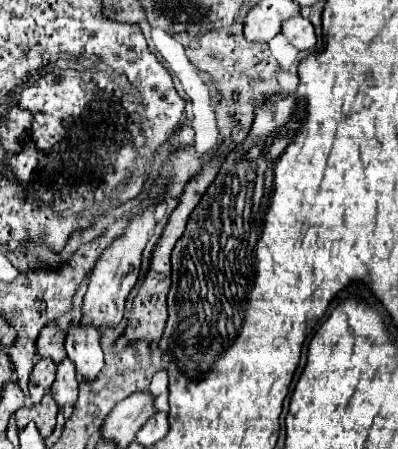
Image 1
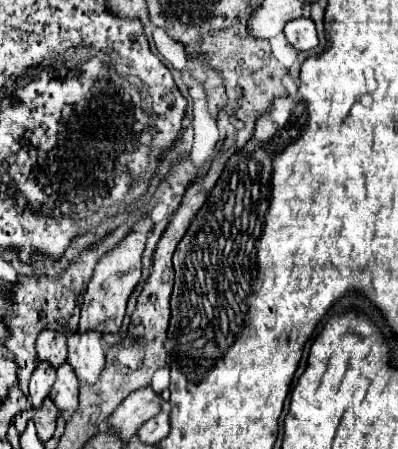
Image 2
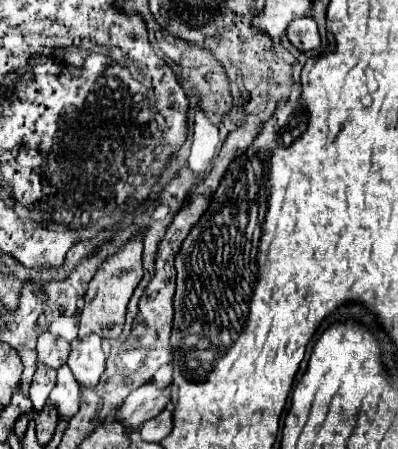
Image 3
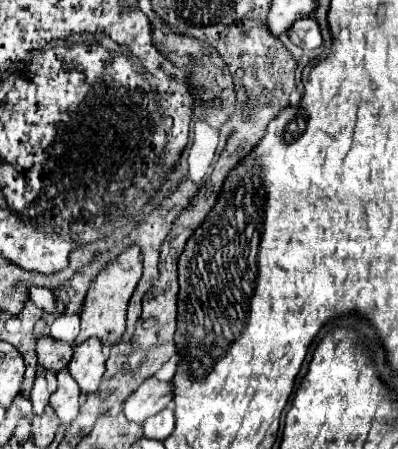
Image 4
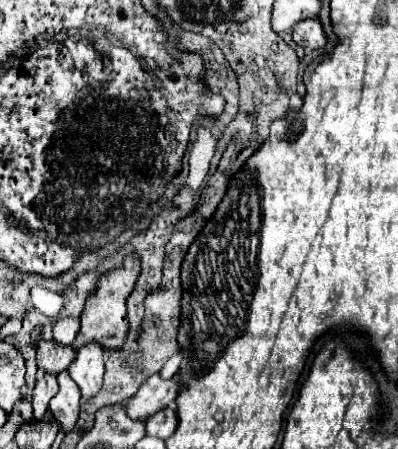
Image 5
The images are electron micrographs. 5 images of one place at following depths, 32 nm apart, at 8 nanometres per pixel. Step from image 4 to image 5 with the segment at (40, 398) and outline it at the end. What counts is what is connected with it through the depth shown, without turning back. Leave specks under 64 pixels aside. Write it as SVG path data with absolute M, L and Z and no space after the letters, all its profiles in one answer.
M44 374L42 380L36 382L34 394L32 394L32 406L34 406L34 420L40 422L42 416L48 412L48 404L52 400L52 396L56 396L56 388L58 382L52 374Z

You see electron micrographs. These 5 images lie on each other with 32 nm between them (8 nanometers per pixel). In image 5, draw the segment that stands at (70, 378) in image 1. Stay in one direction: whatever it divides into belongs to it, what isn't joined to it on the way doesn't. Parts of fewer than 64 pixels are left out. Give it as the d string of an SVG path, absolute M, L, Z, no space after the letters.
M62 372L58 376L58 384L60 384L60 390L50 402L50 412L58 420L60 428L64 432L70 432L76 426L78 414L80 414L80 390L70 380L68 372Z

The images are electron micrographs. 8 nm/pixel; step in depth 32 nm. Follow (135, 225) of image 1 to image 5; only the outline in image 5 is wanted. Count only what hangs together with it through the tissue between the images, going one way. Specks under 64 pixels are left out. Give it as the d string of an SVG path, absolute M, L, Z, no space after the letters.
M126 258L124 268L114 270L98 280L98 290L86 302L86 308L80 316L80 332L72 344L72 348L82 348L88 342L98 342L106 350L120 350L128 338L128 320L126 320L126 298L140 274L138 258Z

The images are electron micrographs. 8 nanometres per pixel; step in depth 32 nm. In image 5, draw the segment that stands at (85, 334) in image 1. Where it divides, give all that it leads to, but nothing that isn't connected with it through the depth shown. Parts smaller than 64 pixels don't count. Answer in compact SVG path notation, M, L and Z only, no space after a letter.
M96 342L86 344L76 350L76 360L68 368L68 374L78 384L84 400L92 400L102 388L102 376L104 376L102 356L104 352Z

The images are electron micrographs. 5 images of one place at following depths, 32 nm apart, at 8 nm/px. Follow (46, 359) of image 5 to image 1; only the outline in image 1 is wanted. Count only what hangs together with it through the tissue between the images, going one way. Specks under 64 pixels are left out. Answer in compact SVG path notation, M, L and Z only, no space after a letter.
M58 324L44 326L38 340L36 340L38 356L50 358L50 360L54 360L54 364L60 364L60 360L66 358L64 338L66 338L66 332Z

